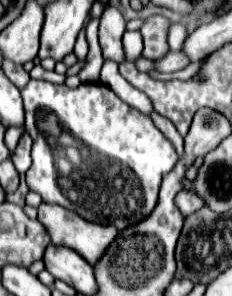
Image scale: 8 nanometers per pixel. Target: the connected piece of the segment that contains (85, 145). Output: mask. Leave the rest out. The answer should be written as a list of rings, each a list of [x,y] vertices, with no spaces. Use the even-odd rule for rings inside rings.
[[[30,79],[30,83],[20,91],[26,111],[26,131],[32,135],[32,167],[26,171],[26,183],[32,191],[40,193],[46,203],[56,203],[66,209],[72,209],[86,221],[110,223],[116,229],[126,229],[136,221],[142,221],[146,213],[152,213],[156,205],[156,193],[160,189],[160,177],[174,169],[178,153],[174,145],[154,127],[152,119],[130,105],[124,105],[112,89],[102,83],[82,83],[76,89],[66,85],[54,85],[48,81]],[[54,113],[64,131],[72,131],[72,155],[66,165],[58,165],[54,151],[46,139],[44,129],[40,127],[46,117]]]

